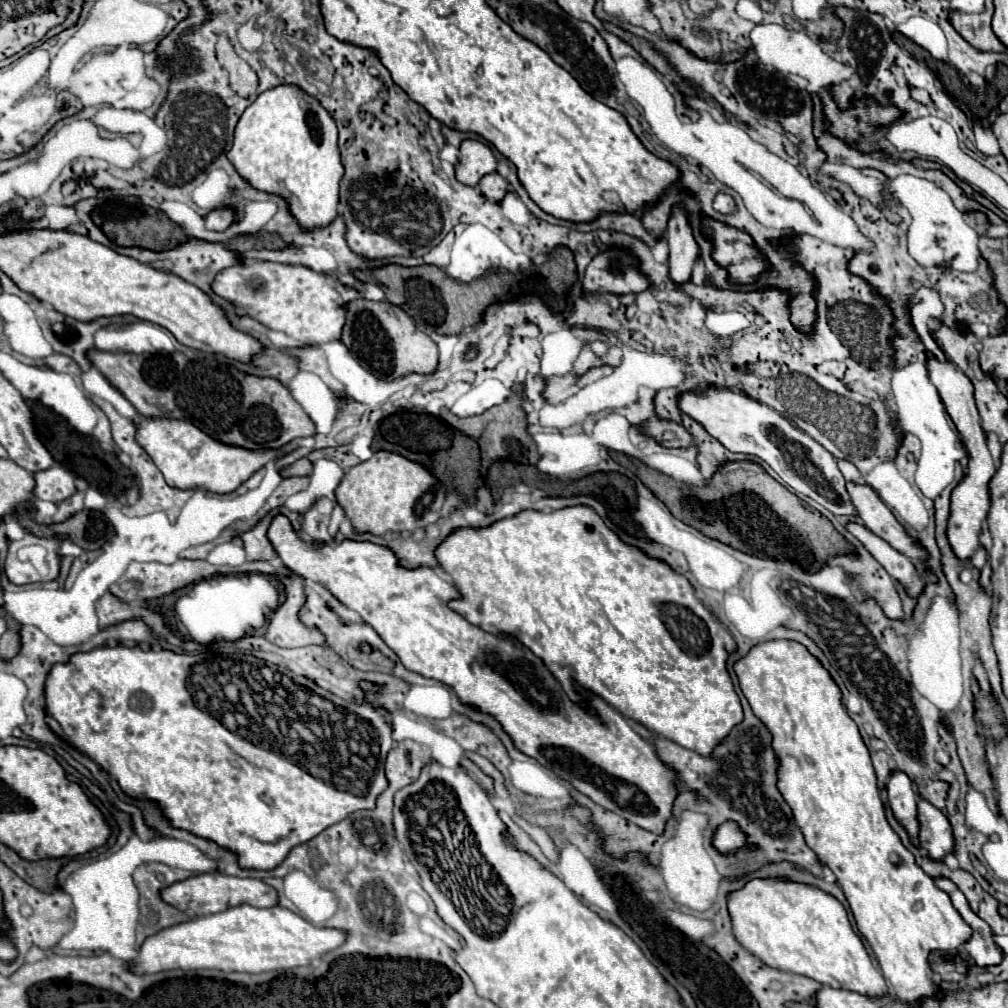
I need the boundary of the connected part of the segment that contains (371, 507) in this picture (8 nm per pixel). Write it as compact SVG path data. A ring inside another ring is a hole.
M378 450L378 452L374 452L374 456L370 460L352 466L344 474L340 486L336 488L336 500L344 508L354 530L372 532L372 534L384 534L388 530L398 532L398 534L422 530L424 526L428 526L440 518L444 498L446 498L444 484L424 464L408 460L408 458L404 458L396 452L388 452L388 450Z

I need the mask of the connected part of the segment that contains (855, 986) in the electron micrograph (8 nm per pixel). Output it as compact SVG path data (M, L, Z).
M786 876L754 878L748 880L740 890L728 894L728 912L736 940L764 964L814 978L820 984L828 984L832 988L854 990L866 996L882 996L888 992L880 970L874 966L862 940L852 930L844 906L832 894L810 884L792 882Z

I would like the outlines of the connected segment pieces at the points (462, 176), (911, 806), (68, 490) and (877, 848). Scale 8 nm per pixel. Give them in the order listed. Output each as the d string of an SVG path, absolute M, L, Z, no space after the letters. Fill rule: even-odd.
M466 138L460 144L460 158L456 164L456 178L466 186L476 186L484 174L496 170L496 158L492 150L480 140Z
M894 770L886 784L888 800L894 810L894 816L908 830L910 840L918 846L918 820L916 820L916 800L918 792L914 790L912 780L902 770Z
M58 464L36 472L34 480L36 480L34 496L40 500L58 504L76 492L76 486L72 484L72 480L74 480L72 474L64 466L58 466Z
M768 640L760 642L734 664L742 694L772 732L772 750L776 756L778 792L792 808L792 816L800 826L806 844L816 852L818 860L826 864L838 878L838 884L850 904L860 934L872 946L882 974L888 978L896 998L906 1002L920 1002L922 998L936 996L934 972L928 966L930 950L954 954L962 946L972 928L952 906L948 894L940 890L934 880L916 864L910 850L902 844L898 834L890 828L884 804L878 796L878 782L872 768L870 752L860 736L856 722L844 708L842 690L822 662L796 640ZM892 856L898 856L894 862Z

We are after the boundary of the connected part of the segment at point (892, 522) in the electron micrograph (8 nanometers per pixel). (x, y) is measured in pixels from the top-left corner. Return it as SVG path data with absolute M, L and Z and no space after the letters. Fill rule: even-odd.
M852 480L846 482L850 500L858 512L858 518L866 528L870 528L874 534L878 534L882 540L886 540L896 550L904 552L912 560L926 560L926 552L920 548L918 542L906 536L900 522L894 518L894 514L884 506L884 502L868 488L868 484L856 484Z

